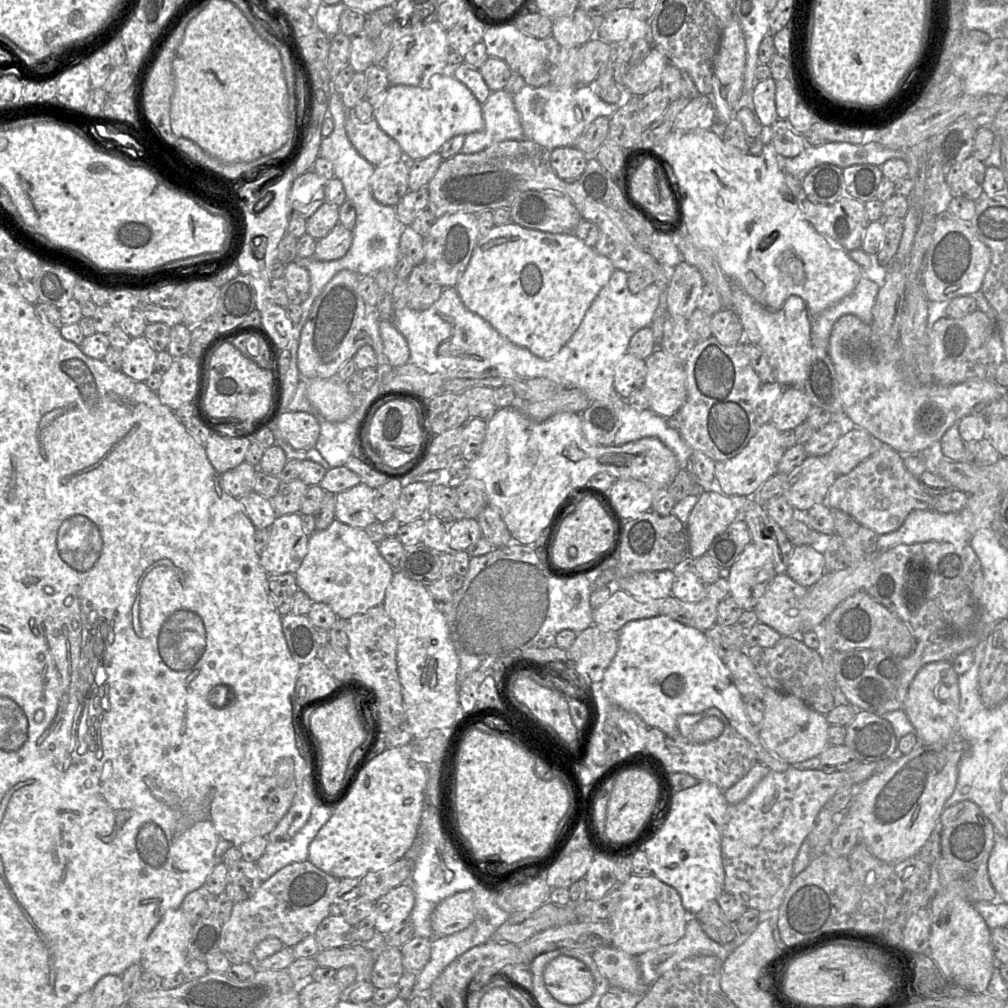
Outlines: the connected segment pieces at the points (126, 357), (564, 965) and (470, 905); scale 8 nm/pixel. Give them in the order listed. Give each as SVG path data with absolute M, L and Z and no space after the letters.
M144 335L131 338L122 349L120 370L132 379L144 382L155 371L156 355L157 352Z
M560 955L547 964L544 983L553 998L565 1005L584 1003L595 992L594 976L587 965L566 955Z
M472 891L458 892L438 904L432 914L434 937L461 932L475 919L475 896Z

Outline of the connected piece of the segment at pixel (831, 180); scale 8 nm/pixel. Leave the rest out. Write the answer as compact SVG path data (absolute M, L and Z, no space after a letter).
M820 164L812 168L801 181L806 197L820 204L832 204L843 197L843 168L835 164Z

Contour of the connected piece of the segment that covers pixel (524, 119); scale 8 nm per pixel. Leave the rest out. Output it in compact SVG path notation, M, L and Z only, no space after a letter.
M526 84L512 98L523 128L524 139L533 141L549 151L573 146L577 137L595 118L609 118L618 108L618 105L604 102L589 85L557 88L552 84L541 87Z

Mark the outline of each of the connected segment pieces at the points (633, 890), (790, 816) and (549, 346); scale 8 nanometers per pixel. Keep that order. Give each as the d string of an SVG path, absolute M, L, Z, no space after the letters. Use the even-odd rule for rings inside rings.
M632 874L620 885L620 901L609 918L612 946L637 957L646 951L673 944L684 936L689 916L676 889L654 875Z
M861 762L849 770L834 773L795 766L783 772L770 771L745 800L729 804L728 821L721 841L724 892L740 900L748 909L776 912L792 882L798 851L819 812L836 792L862 785L882 770L886 762Z
M511 222L494 226L479 238L455 289L468 310L486 320L509 341L528 349L539 358L549 359L571 339L615 270L607 257L587 246L574 233L542 232Z

